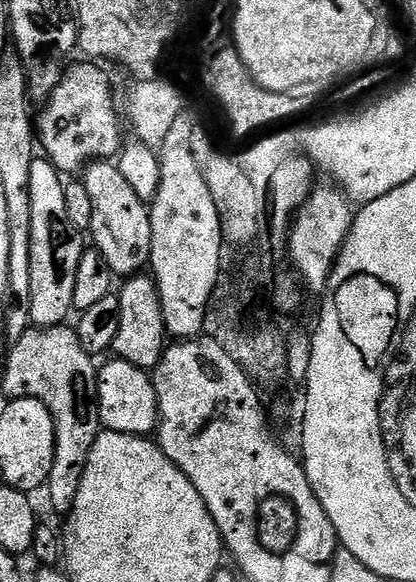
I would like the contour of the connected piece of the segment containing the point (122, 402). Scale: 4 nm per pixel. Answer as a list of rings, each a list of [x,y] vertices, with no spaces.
[[[112,357],[98,367],[99,425],[103,430],[121,432],[128,439],[143,440],[159,429],[159,405],[152,375],[121,358]]]

